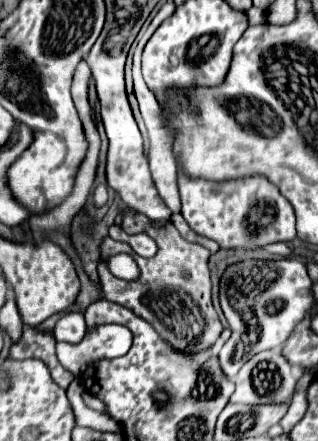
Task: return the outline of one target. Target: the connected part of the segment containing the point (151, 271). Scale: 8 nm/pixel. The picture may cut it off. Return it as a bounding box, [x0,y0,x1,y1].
[98,210,224,354]

